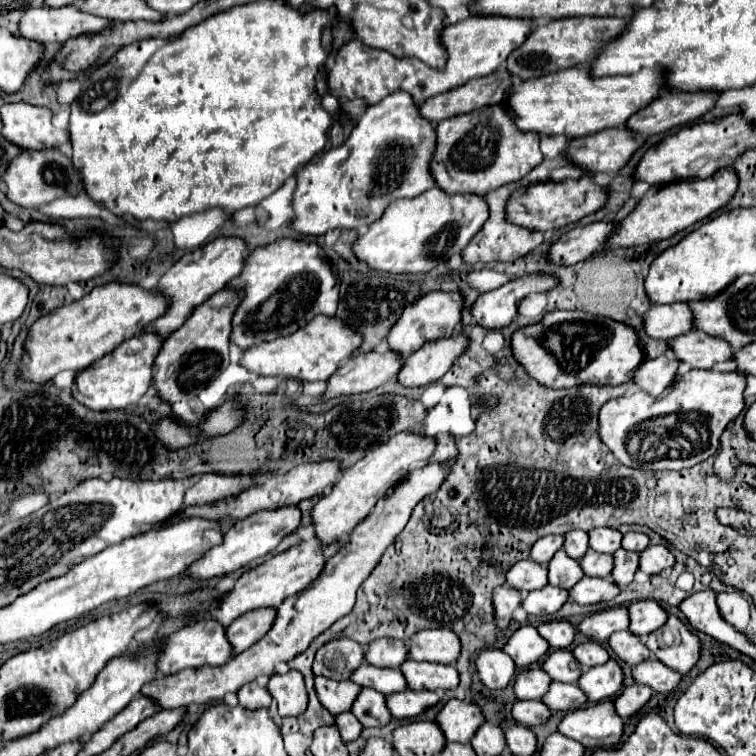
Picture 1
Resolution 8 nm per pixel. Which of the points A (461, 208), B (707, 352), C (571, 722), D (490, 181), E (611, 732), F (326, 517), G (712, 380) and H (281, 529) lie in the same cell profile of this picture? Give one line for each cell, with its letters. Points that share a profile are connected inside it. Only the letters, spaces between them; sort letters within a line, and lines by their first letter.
A
B
C E
D
F
G
H

